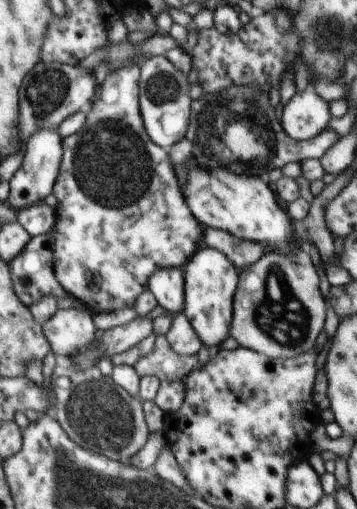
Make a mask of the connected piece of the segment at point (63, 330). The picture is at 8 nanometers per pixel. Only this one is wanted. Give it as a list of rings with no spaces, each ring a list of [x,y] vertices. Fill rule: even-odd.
[[[78,308],[56,310],[43,325],[43,332],[58,355],[74,356],[84,352],[97,337],[98,326],[92,313]]]

